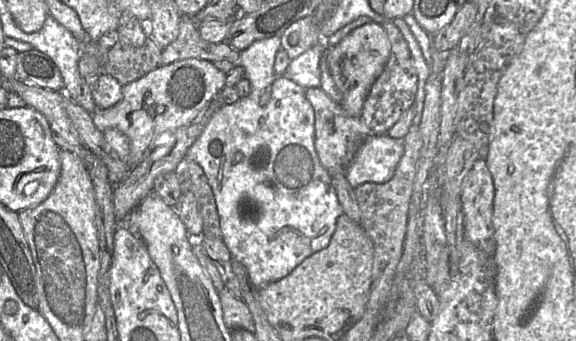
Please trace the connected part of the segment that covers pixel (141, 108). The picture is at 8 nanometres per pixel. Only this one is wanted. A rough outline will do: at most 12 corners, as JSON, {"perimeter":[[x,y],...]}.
{"perimeter":[[212,62],[160,65],[91,113],[128,137],[127,167],[225,86]]}

